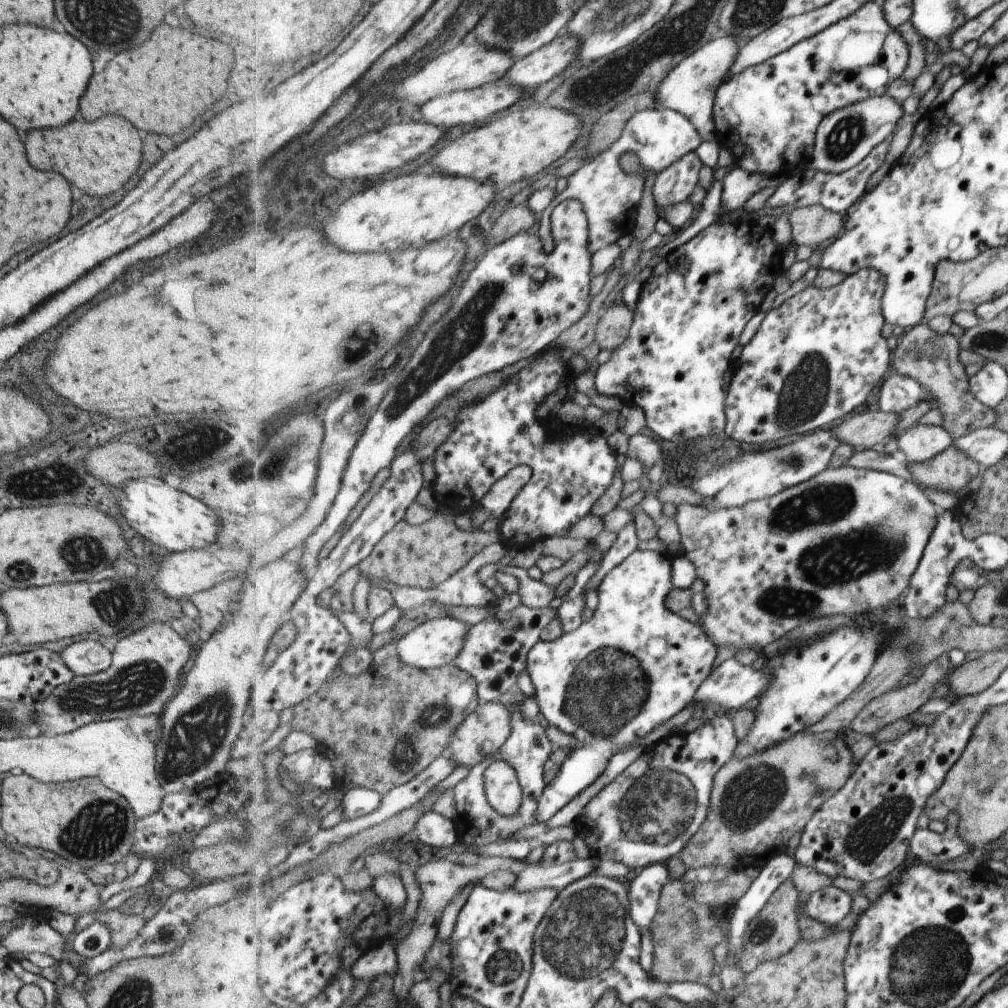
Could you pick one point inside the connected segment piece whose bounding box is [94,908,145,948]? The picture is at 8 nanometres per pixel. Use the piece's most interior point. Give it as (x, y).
(122, 928)

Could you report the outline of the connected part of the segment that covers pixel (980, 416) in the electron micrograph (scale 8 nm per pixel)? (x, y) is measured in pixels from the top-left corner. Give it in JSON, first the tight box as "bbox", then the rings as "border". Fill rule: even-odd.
{"bbox":[893,321,995,440],"border":[[[922,321],[913,329],[907,330],[899,340],[893,360],[895,372],[915,378],[916,382],[933,394],[937,402],[935,408],[943,420],[941,427],[952,440],[970,434],[973,430],[992,427],[995,423],[995,410],[988,409],[971,396],[965,368],[959,361],[959,351],[955,336],[948,333],[938,334]]]}

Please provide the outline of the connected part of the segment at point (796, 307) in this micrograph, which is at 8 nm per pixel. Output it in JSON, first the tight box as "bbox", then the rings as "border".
{"bbox":[725,268,893,446],"border":[[[869,268],[849,275],[845,282],[831,289],[811,285],[777,308],[771,308],[735,364],[727,399],[725,435],[730,440],[761,446],[827,428],[833,420],[863,406],[871,392],[881,388],[893,354],[881,336],[885,326],[882,301],[886,288],[887,276],[881,270]]]}

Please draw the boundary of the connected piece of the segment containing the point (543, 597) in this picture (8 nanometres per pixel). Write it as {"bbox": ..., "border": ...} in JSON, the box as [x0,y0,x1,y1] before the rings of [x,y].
{"bbox":[498,566,555,608],"border":[[[498,566],[502,573],[512,575],[518,581],[517,593],[521,602],[531,608],[545,608],[555,597],[555,588],[547,586],[542,580],[533,580],[527,570],[516,566]]]}

